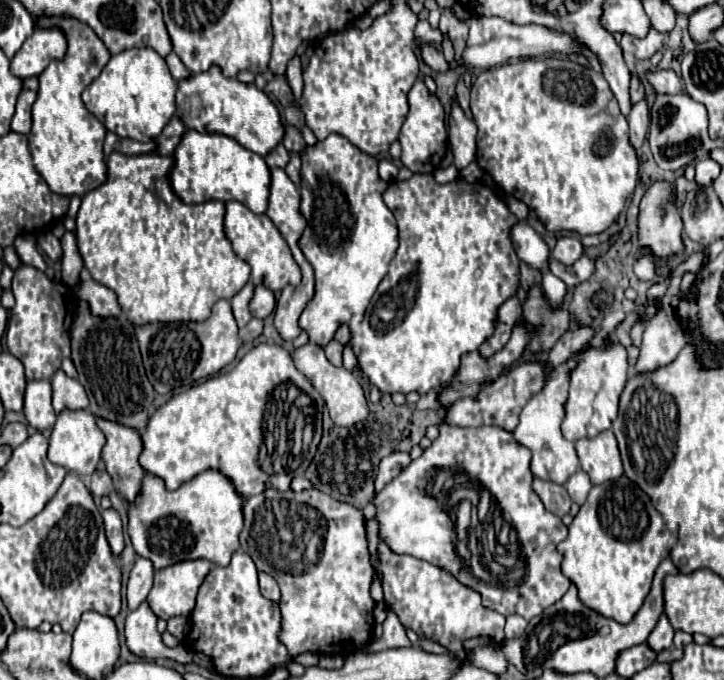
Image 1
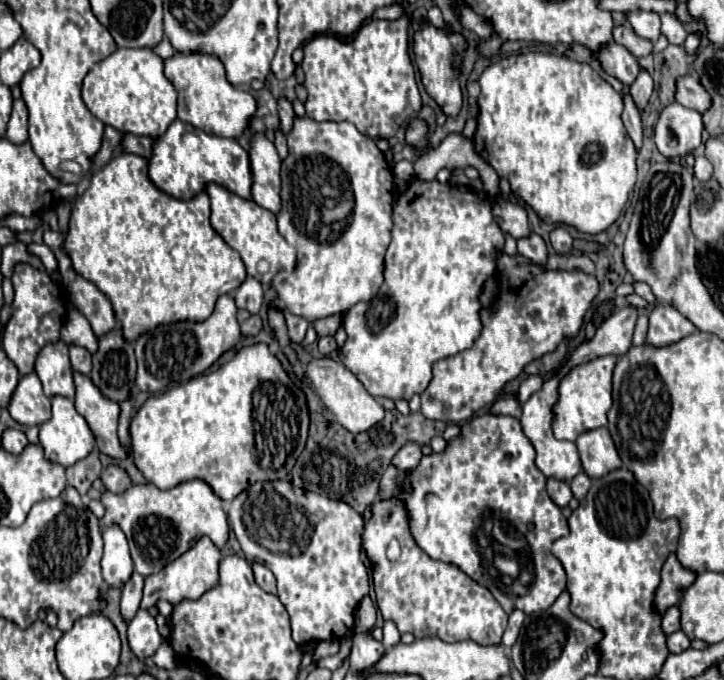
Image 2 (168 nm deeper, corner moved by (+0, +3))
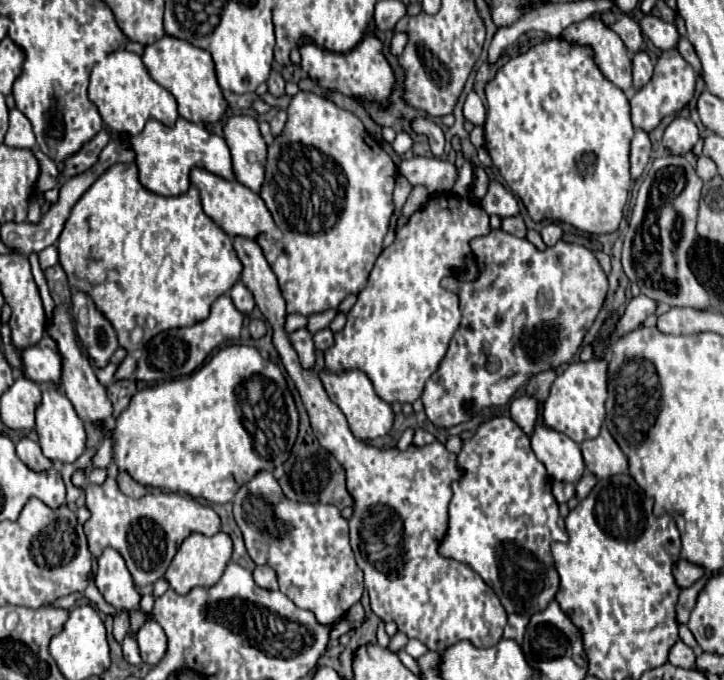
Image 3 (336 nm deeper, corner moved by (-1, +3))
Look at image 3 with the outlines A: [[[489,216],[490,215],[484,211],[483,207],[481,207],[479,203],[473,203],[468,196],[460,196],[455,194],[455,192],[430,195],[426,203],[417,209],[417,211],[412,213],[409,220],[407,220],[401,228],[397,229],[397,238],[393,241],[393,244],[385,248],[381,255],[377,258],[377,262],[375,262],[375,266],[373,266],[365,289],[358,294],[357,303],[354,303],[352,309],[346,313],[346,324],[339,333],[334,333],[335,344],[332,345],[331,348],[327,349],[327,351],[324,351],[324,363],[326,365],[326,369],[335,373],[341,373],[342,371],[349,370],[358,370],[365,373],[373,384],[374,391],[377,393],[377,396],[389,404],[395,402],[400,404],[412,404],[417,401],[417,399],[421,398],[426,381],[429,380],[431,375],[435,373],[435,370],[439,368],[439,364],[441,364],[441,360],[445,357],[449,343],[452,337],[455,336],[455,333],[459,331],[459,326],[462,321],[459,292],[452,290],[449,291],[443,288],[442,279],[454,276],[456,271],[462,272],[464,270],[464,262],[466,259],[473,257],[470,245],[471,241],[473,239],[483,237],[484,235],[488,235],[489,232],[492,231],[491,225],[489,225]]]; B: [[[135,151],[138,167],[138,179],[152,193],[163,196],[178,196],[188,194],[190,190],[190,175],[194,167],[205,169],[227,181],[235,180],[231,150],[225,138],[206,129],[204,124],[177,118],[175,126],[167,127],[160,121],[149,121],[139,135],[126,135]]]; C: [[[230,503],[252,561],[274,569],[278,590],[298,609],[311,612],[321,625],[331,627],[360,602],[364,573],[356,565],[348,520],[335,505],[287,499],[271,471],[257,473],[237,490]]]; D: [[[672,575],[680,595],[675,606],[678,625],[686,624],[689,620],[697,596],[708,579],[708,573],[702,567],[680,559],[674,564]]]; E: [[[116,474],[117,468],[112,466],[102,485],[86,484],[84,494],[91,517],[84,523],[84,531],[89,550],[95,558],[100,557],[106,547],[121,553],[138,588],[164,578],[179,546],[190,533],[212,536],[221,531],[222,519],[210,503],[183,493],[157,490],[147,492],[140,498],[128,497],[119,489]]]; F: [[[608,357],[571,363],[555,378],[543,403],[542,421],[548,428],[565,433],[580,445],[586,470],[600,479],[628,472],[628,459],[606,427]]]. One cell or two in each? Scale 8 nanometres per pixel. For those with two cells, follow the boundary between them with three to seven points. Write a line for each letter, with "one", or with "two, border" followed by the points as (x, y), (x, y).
A: one
B: one
C: one
D: two, border (707, 573), (689, 586), (679, 589)
E: one
F: two, border (604, 422), (597, 436), (586, 438), (579, 444)

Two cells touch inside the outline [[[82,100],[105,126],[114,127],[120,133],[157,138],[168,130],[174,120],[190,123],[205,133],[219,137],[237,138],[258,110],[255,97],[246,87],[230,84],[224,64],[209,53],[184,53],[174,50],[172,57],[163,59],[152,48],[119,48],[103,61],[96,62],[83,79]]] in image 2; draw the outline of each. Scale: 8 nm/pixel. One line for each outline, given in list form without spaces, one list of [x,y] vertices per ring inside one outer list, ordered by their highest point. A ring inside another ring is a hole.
[[[119,48],[103,61],[96,62],[83,79],[82,100],[105,126],[114,127],[120,133],[157,138],[168,130],[177,119],[178,92],[164,75],[163,60],[152,48]]]
[[[174,50],[172,57],[163,59],[163,65],[166,79],[178,92],[177,119],[219,137],[237,138],[247,129],[258,104],[246,87],[230,84],[224,64],[218,57],[209,53]]]

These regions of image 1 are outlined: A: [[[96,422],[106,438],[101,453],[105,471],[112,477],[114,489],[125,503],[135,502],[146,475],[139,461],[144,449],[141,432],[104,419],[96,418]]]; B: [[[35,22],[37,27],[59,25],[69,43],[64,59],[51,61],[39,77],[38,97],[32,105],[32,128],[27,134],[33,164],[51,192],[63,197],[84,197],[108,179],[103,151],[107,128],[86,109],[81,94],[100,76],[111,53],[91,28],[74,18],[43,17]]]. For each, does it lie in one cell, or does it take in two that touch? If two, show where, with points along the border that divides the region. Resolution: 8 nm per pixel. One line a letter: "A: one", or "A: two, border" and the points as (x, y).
A: one
B: one

